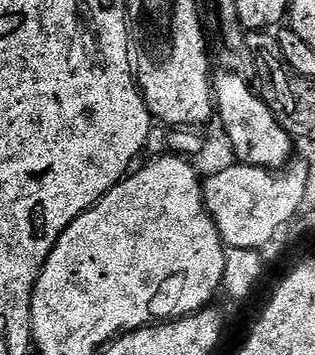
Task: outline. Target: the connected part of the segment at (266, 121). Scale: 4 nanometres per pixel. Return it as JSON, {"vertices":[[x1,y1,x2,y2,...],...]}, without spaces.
{"vertices":[[215,74,213,81,216,119,222,122,231,149,242,158,239,160,247,167,262,167,266,171,285,168,295,158,295,138,276,121,261,94,255,88,253,91,242,75]]}

